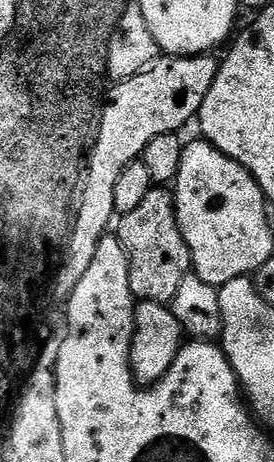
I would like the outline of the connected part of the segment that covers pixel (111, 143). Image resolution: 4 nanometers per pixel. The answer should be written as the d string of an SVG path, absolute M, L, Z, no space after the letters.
M209 53L161 57L152 67L145 68L138 75L112 84L113 92L108 92L101 109L102 123L98 137L88 152L88 174L85 176L83 190L71 219L71 230L64 244L67 261L53 284L53 294L58 300L68 300L75 285L79 285L83 273L87 273L91 266L99 241L114 222L115 185L123 174L123 169L138 162L144 156L147 145L155 141L155 137L184 132L184 127L200 116L203 101L207 101L207 93L211 93L211 85L215 85L219 63L213 58Z

